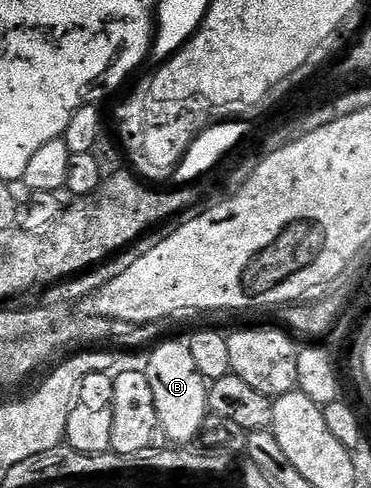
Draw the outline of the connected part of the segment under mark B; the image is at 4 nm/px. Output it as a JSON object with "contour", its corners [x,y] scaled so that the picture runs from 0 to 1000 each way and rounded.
{"contour":[[[499,699],[431,703],[415,719],[402,719],[391,762],[399,787],[410,787],[420,852],[431,852],[431,877],[447,887],[450,908],[520,908],[520,898],[526,904],[542,891],[561,846],[561,785],[528,762],[509,707]]]}

